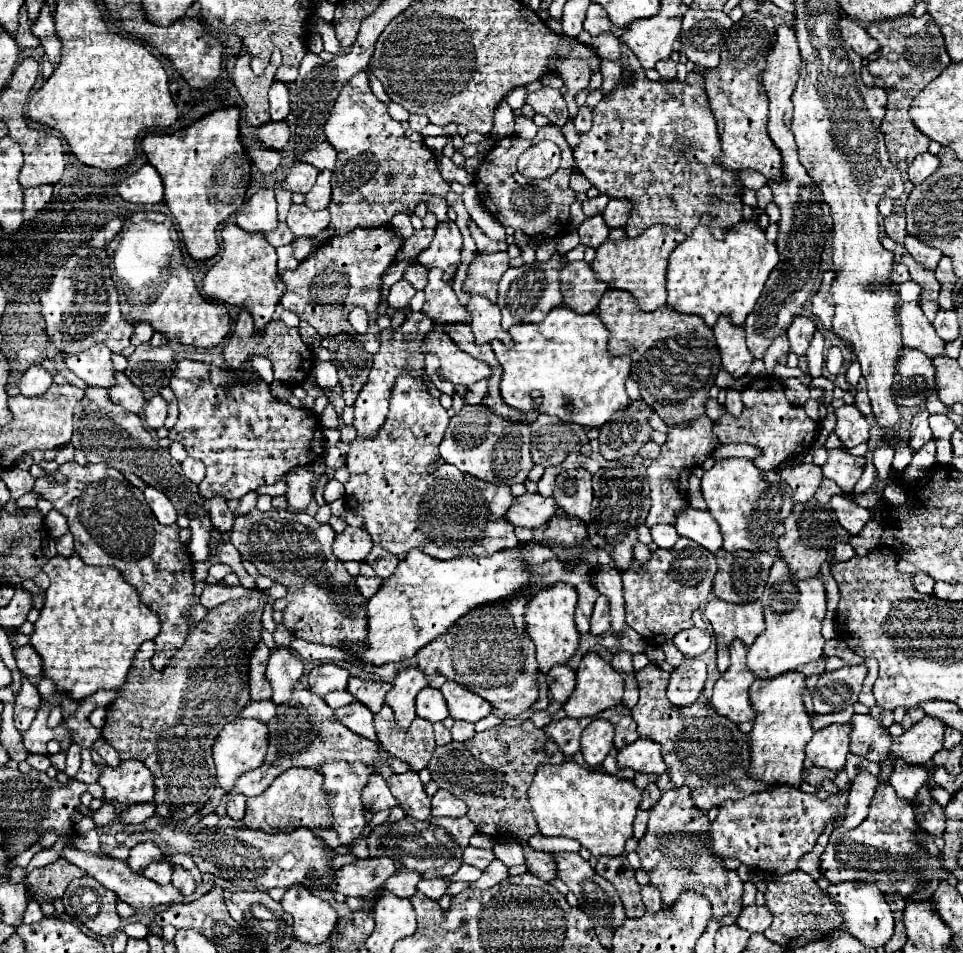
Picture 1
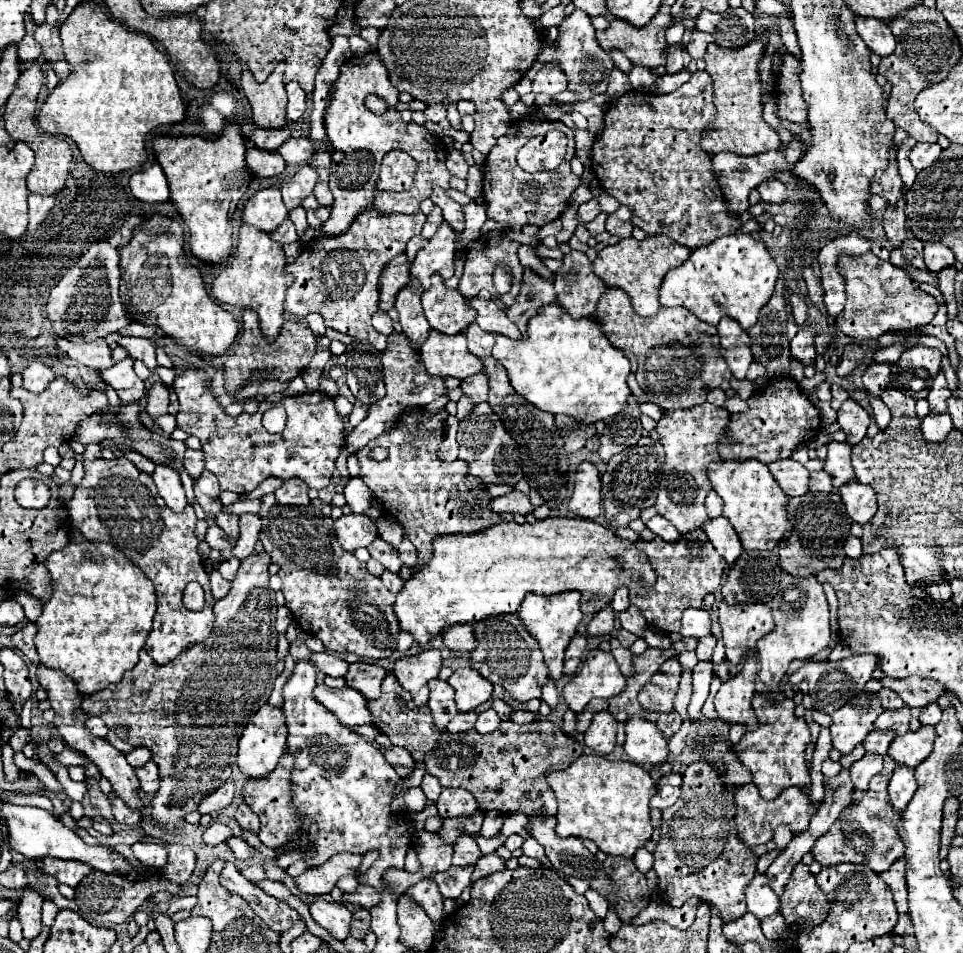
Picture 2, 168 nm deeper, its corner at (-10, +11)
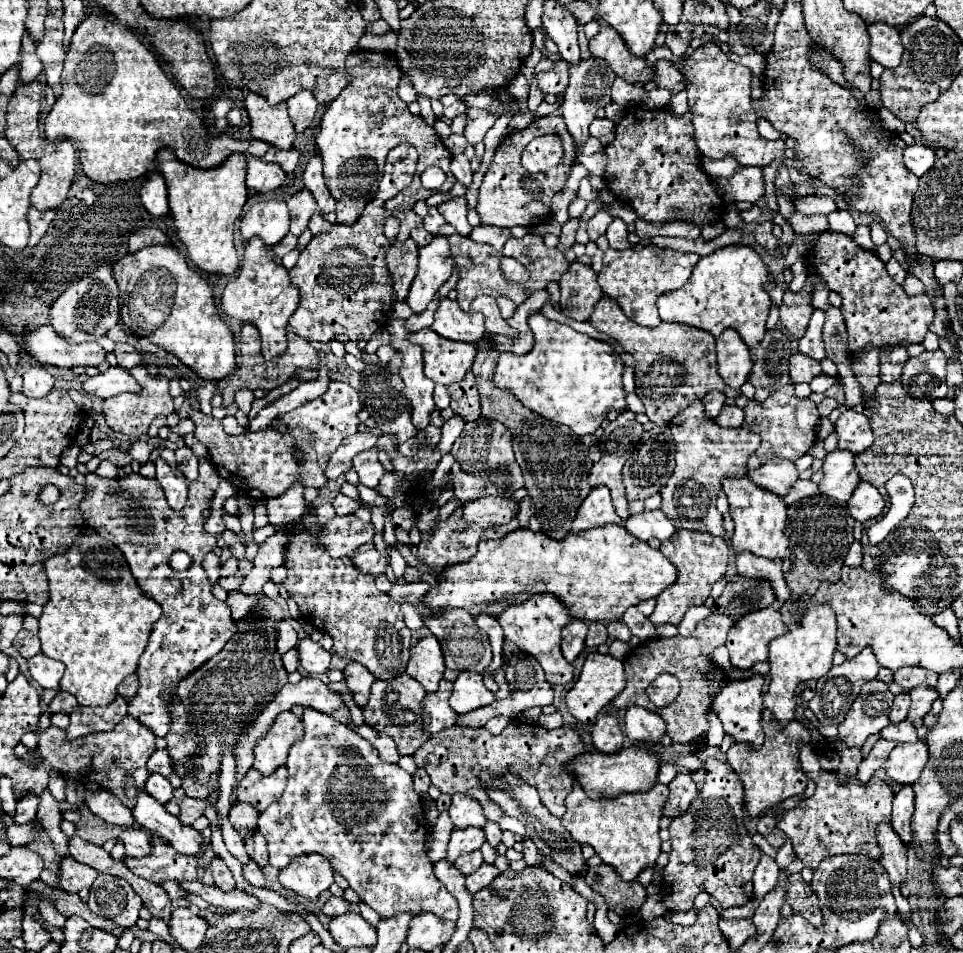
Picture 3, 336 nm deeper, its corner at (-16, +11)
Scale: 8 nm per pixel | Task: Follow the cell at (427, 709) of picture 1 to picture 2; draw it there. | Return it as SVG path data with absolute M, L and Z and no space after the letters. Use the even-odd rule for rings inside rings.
M438 678L430 680L428 688L430 688L428 708L434 716L434 724L444 730L446 724L458 714L458 708L454 704L454 688L450 688L448 682L438 680Z

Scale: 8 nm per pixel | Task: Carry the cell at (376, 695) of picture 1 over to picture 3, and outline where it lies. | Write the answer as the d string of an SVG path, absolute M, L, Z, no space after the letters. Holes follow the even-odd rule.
M348 662L348 666L344 668L344 680L350 688L350 692L354 694L354 700L358 706L364 706L368 702L370 696L370 686L374 682L374 676L364 670L362 664L356 662Z

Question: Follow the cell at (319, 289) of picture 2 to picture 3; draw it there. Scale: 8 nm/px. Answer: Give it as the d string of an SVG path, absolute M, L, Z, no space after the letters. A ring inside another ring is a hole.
M410 144L392 148L386 156L378 194L366 204L362 216L350 226L334 224L328 232L314 236L300 252L296 266L290 270L290 282L300 290L300 306L290 316L288 324L294 334L316 342L330 342L338 334L346 334L360 350L364 350L370 336L386 326L388 312L396 302L396 290L384 262L390 240L384 236L382 228L388 216L396 216L400 218L398 240L408 240L410 232L422 226L422 218L414 212L390 212L384 208L384 202L412 182L416 162L418 152Z

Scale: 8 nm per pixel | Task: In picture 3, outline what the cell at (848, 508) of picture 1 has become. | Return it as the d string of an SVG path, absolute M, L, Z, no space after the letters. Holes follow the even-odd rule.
M860 482L852 498L848 500L850 516L858 522L866 522L866 520L878 518L882 510L884 510L884 498L880 496L880 492L872 484Z

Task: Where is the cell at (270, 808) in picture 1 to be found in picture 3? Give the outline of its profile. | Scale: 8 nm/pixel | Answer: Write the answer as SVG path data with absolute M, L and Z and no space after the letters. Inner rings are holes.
M280 766L274 774L262 776L258 770L250 768L240 782L238 802L252 804L258 812L264 812L272 802L276 802L286 788L286 766Z

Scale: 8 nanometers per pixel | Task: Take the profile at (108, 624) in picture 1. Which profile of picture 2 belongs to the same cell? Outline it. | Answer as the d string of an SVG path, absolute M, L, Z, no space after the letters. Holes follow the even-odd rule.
M70 542L66 548L48 556L46 568L52 574L54 594L44 604L42 616L36 620L38 634L34 642L40 662L46 664L46 668L64 672L82 694L94 694L104 690L108 684L116 684L122 680L126 670L136 666L138 652L150 634L156 614L156 594L152 582L120 550L110 544L96 542Z

